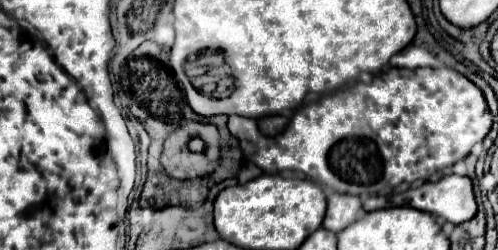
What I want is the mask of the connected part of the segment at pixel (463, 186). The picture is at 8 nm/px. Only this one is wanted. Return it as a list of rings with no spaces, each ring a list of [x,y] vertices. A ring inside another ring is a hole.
[[[457,174],[443,176],[437,182],[425,182],[421,188],[413,188],[413,190],[409,188],[401,194],[391,194],[391,196],[387,196],[387,200],[391,206],[413,206],[417,210],[441,216],[453,224],[463,224],[477,214],[477,204],[475,204],[471,180],[467,176],[457,176]]]

